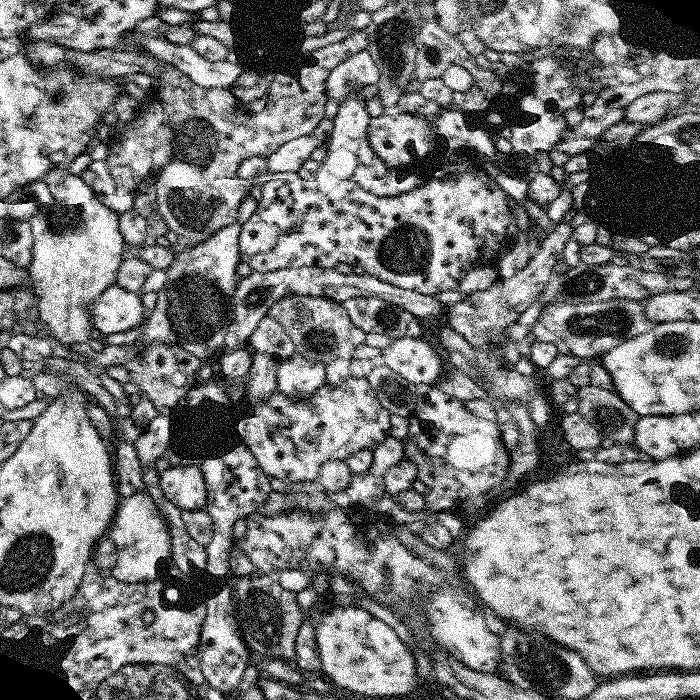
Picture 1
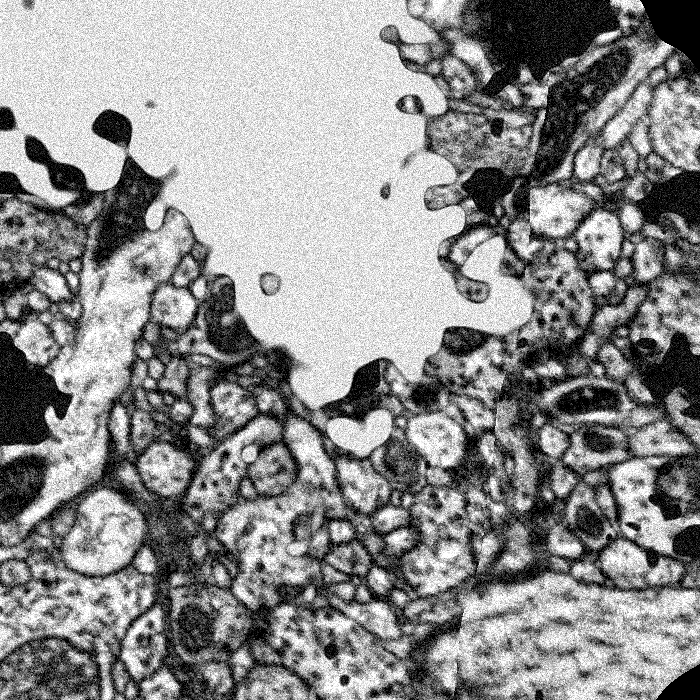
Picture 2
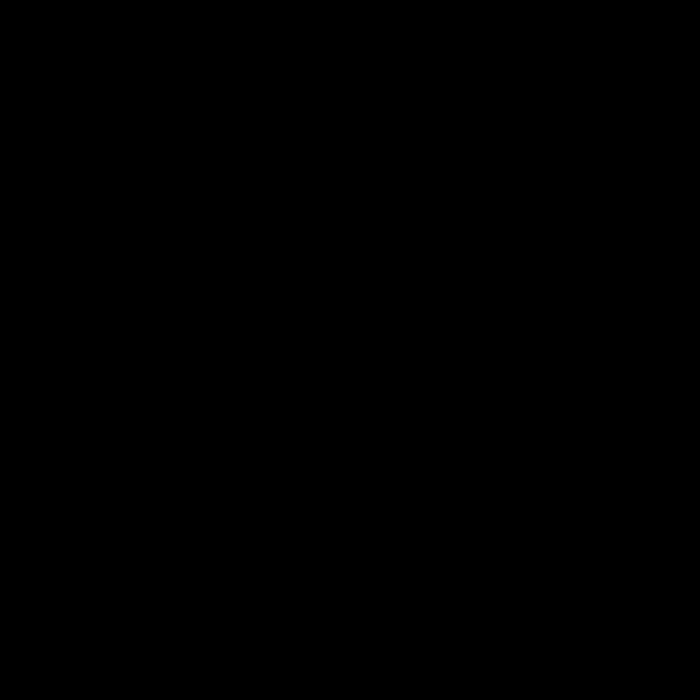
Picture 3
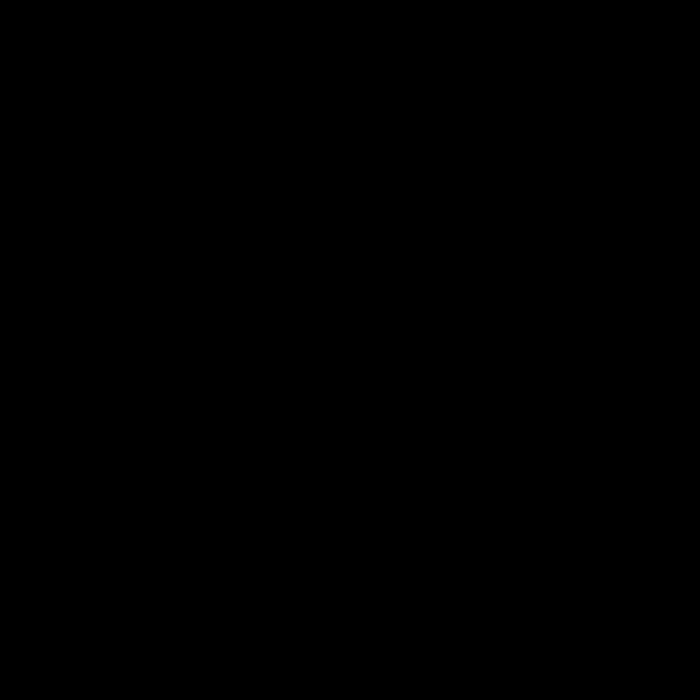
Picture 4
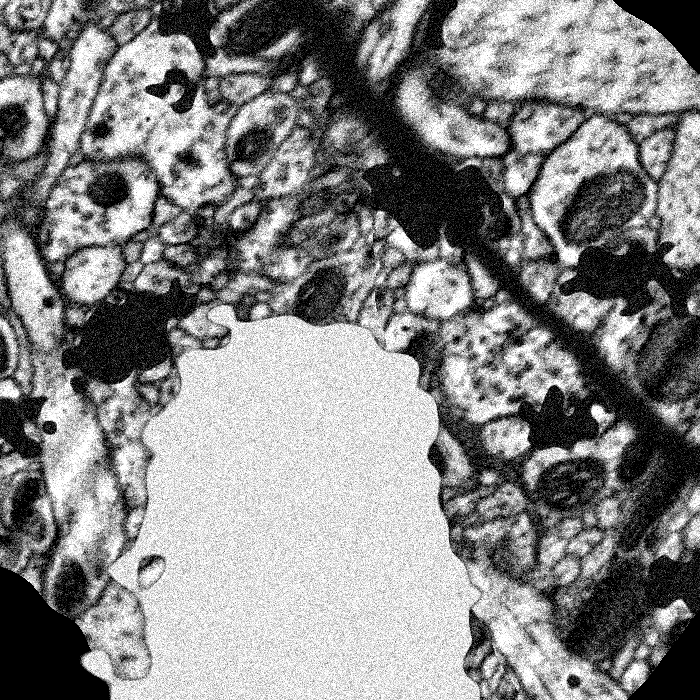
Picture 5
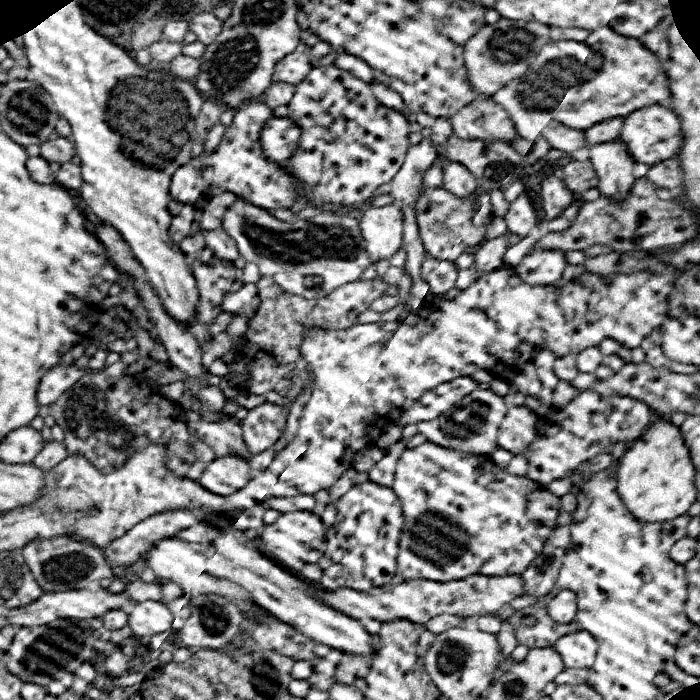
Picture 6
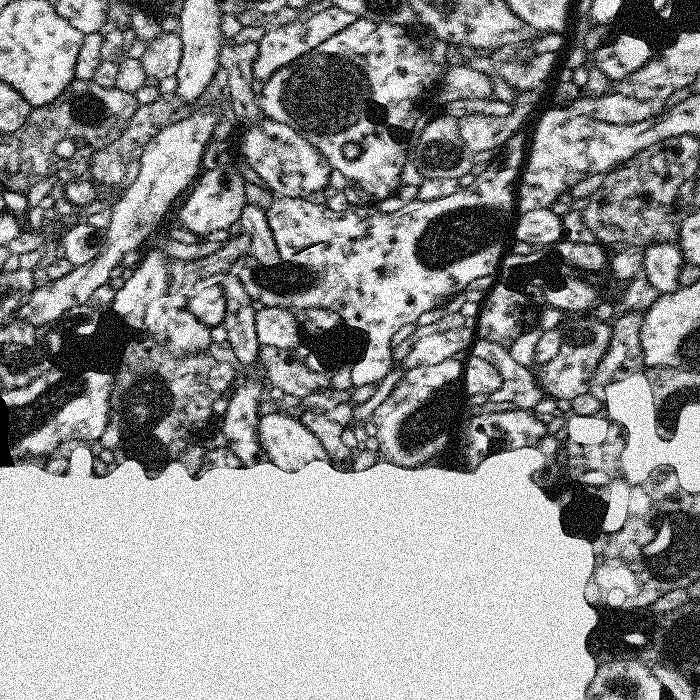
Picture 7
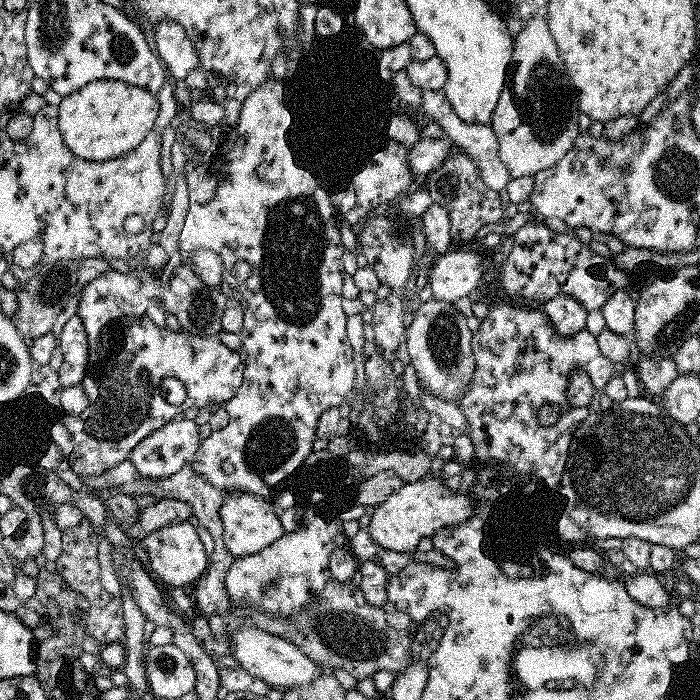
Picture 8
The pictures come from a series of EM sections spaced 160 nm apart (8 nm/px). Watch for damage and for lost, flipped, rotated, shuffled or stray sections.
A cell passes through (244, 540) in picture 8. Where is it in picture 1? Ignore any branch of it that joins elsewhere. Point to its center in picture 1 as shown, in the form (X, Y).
(118, 308)

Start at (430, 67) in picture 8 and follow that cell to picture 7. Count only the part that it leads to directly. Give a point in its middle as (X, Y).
(662, 262)

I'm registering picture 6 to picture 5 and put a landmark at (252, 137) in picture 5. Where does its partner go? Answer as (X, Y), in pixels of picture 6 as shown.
(466, 424)

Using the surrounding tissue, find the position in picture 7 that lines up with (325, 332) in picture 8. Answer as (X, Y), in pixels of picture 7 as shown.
(419, 290)

